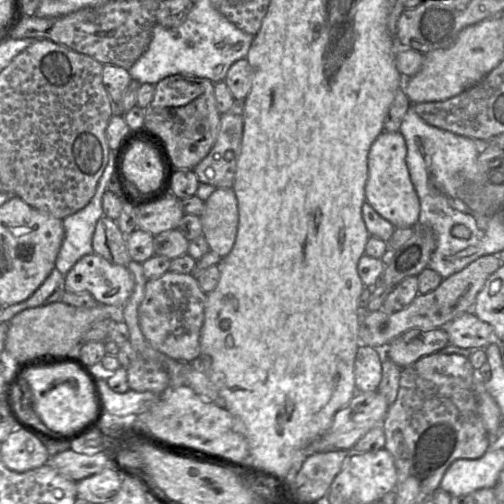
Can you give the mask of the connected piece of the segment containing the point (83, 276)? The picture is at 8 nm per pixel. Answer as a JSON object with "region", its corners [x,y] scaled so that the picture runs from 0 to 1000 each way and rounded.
{"region":[[[187,500],[165,508],[127,548],[129,577],[175,579],[194,603],[242,609],[266,573],[252,528],[232,526]]]}

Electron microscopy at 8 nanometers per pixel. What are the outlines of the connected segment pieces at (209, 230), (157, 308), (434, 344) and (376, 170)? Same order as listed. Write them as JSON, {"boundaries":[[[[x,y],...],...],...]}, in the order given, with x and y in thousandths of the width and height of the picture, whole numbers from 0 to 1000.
{"boundaries":[[[[431,373],[409,397],[399,442],[417,498],[440,512],[456,502],[472,462],[474,415],[460,373]]],[[[335,536],[315,552],[292,556],[274,611],[276,647],[286,671],[308,694],[345,714],[391,718],[409,591],[411,583],[399,575],[381,544]]],[[[817,651],[776,677],[758,700],[798,732],[889,685],[891,671],[881,651]]],[[[792,260],[758,262],[738,286],[730,306],[724,397],[784,452],[823,450],[831,444],[833,399],[813,353],[806,310],[806,282]]]]}

